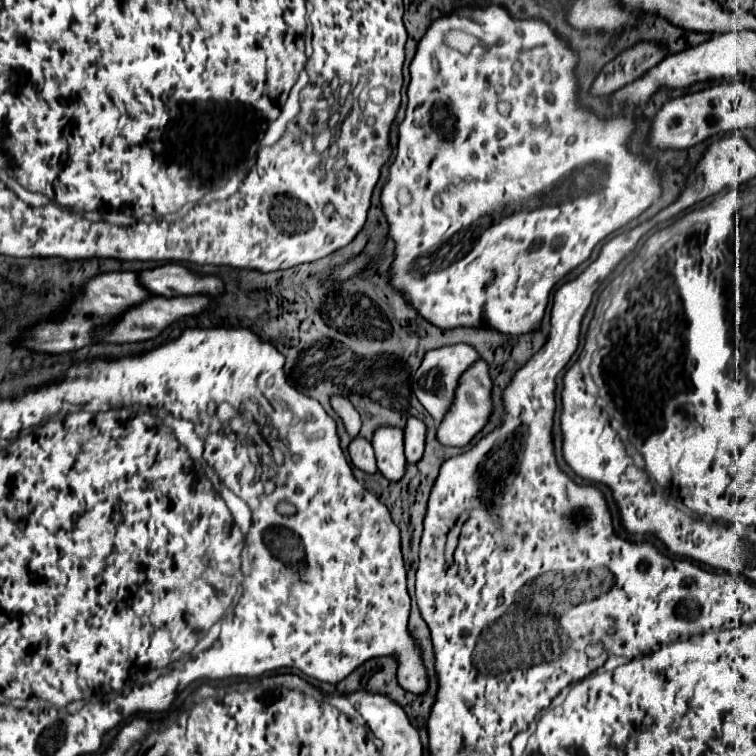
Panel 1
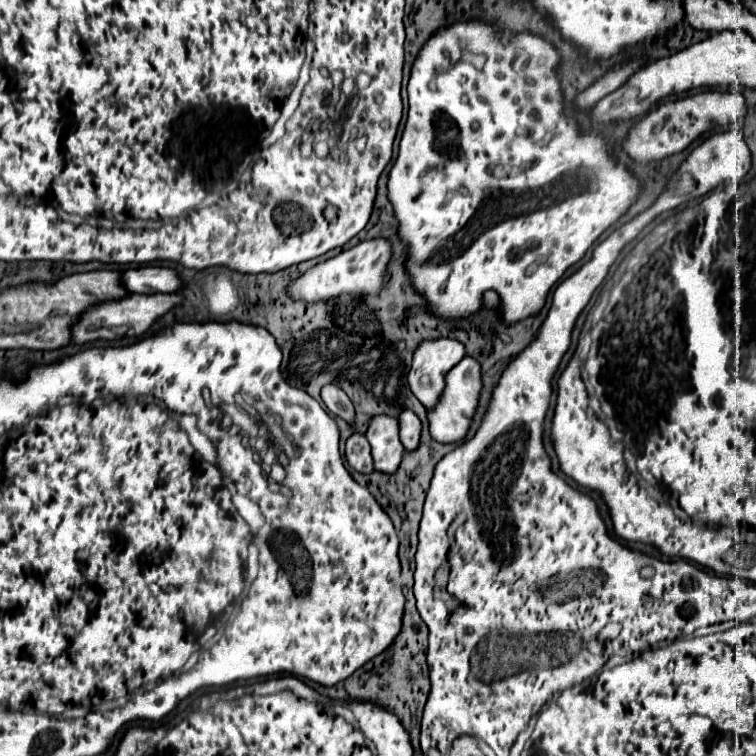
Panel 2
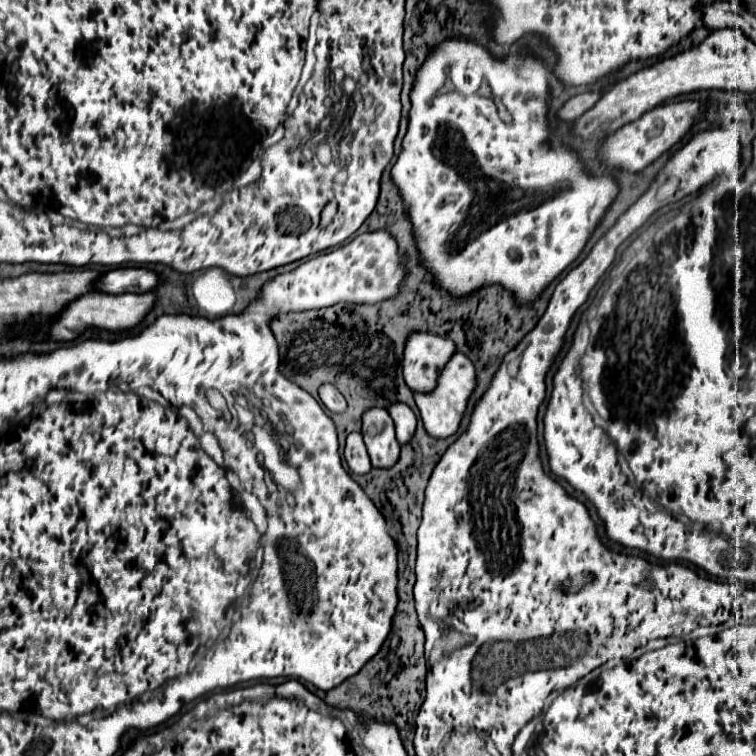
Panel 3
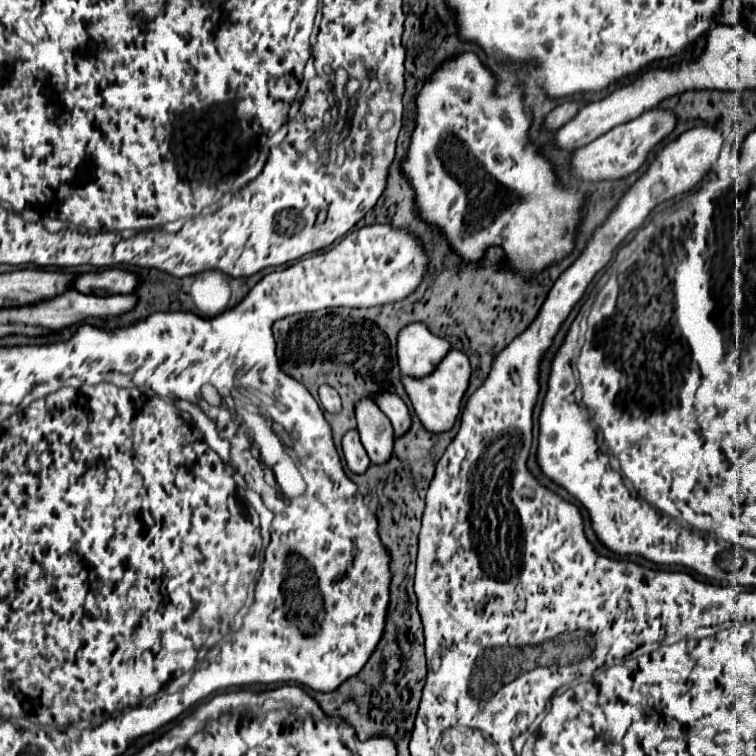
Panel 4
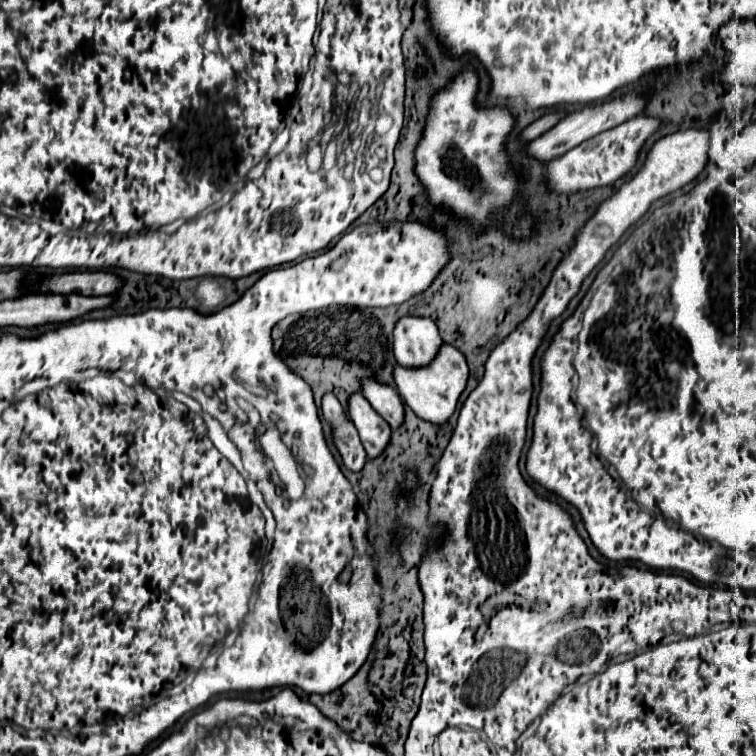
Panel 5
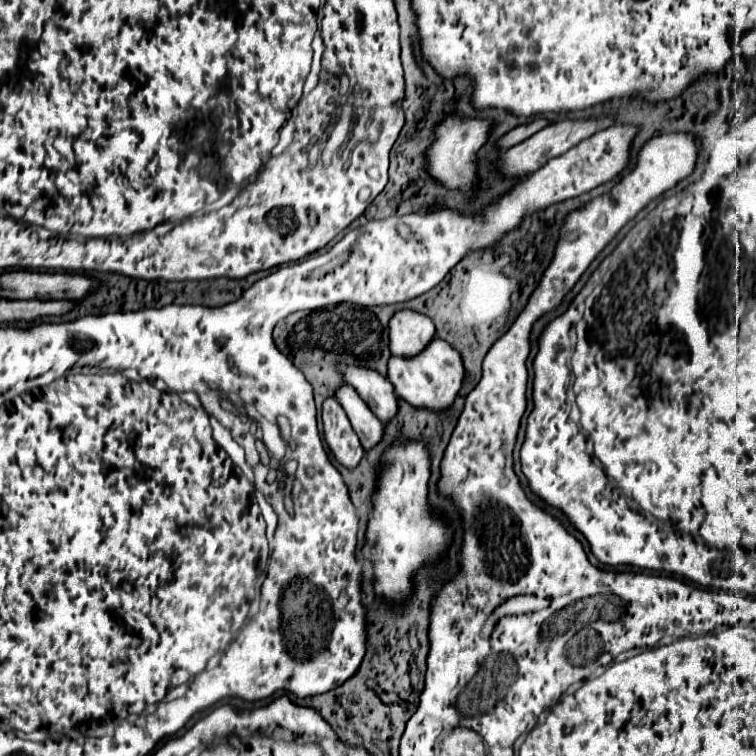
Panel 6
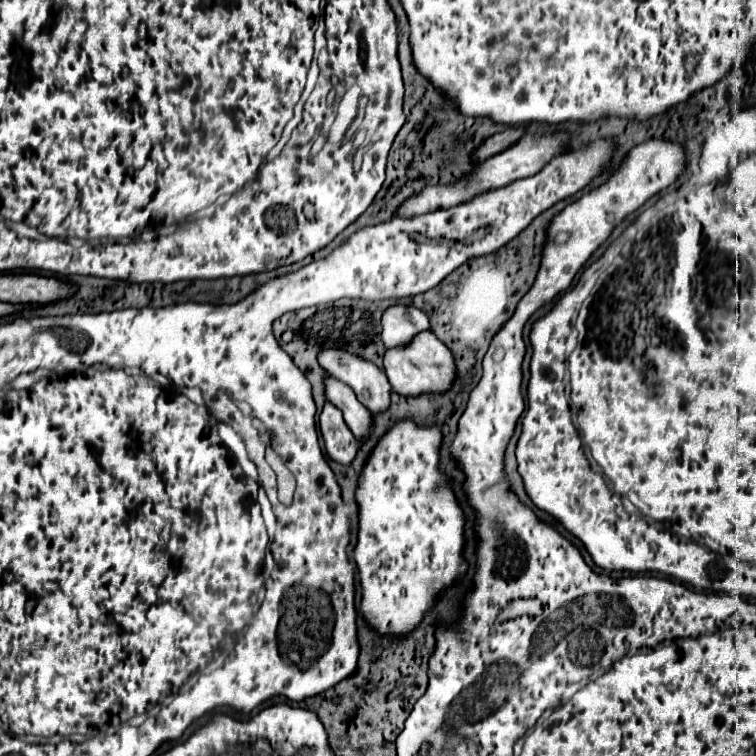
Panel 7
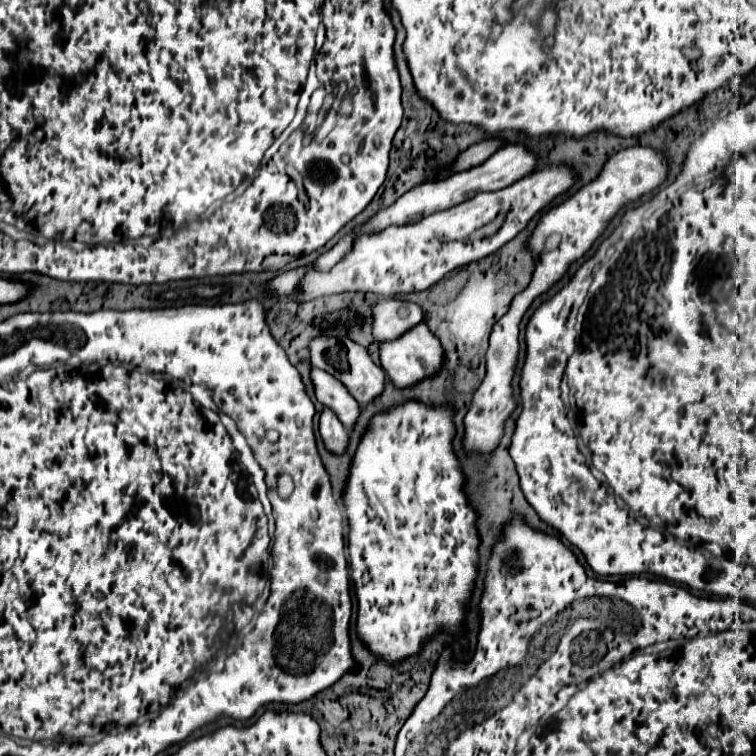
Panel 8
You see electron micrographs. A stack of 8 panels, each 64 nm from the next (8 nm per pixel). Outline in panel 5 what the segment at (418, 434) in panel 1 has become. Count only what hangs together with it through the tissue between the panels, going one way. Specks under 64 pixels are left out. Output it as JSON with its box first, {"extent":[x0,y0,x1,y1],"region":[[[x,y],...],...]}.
{"extent":[360,380,404,428],"region":[[[360,380],[360,388],[364,398],[370,402],[370,406],[392,426],[398,428],[404,420],[404,404],[398,392],[388,386],[374,380]]]}

